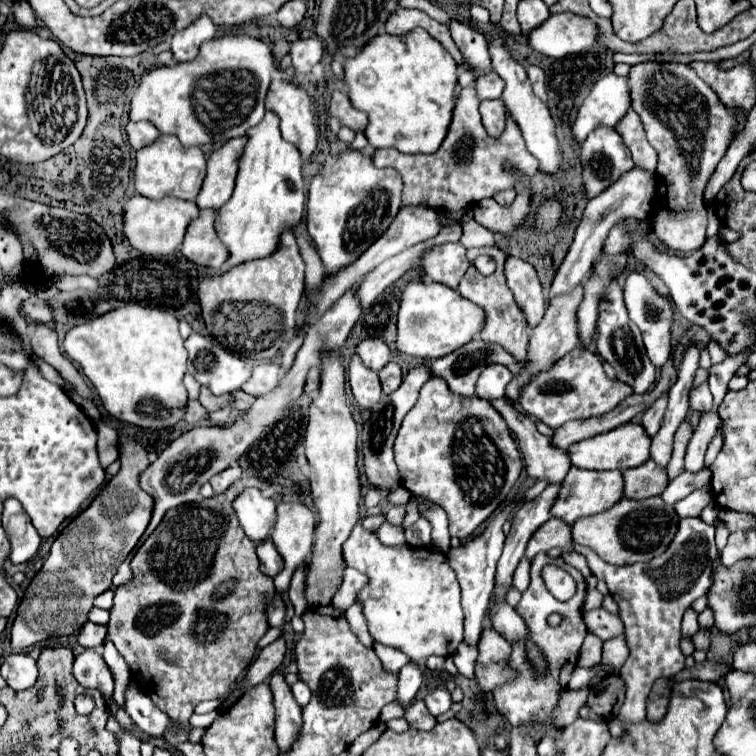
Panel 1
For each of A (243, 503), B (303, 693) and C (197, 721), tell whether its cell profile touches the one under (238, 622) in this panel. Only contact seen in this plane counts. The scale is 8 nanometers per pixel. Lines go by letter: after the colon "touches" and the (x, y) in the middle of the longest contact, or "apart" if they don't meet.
A: touches (237, 519)
B: apart
C: touches (189, 721)

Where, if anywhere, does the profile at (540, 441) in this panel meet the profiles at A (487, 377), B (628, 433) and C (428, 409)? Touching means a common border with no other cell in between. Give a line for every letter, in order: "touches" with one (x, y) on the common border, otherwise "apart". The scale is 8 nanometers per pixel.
A: touches (496, 398)
B: touches (569, 458)
C: touches (509, 430)

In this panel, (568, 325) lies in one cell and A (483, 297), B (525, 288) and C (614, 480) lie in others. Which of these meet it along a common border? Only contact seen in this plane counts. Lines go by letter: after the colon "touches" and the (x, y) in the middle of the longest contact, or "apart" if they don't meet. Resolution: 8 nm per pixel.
A: touches (527, 345)
B: touches (541, 317)
C: apart

